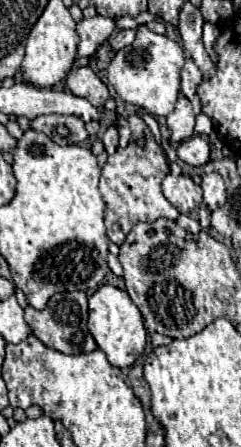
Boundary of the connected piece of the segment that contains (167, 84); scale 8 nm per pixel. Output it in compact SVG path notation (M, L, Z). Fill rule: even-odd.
M146 25L138 27L136 41L122 51L108 65L108 83L116 89L116 93L136 107L146 109L156 117L166 117L174 111L178 91L180 91L180 69L184 67L184 51L182 47L166 35L152 33Z

